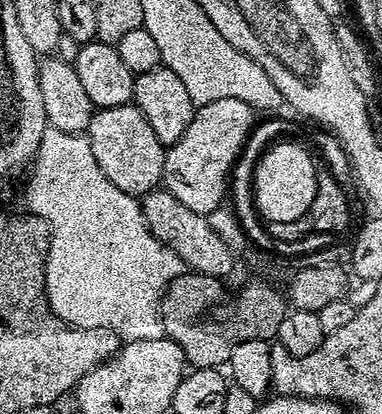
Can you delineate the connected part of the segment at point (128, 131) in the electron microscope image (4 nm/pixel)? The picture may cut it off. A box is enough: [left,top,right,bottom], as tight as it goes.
[86,103,166,197]

